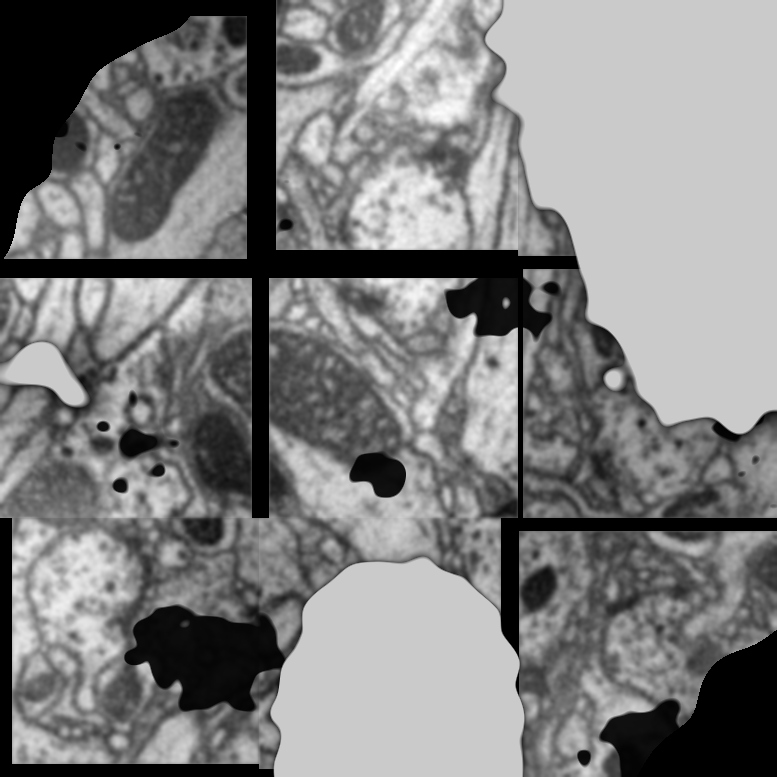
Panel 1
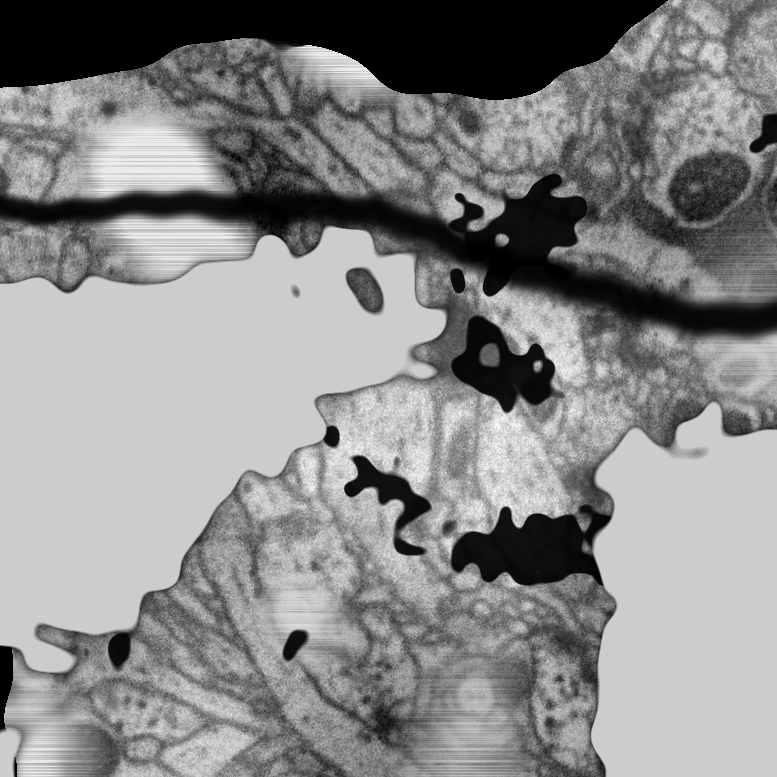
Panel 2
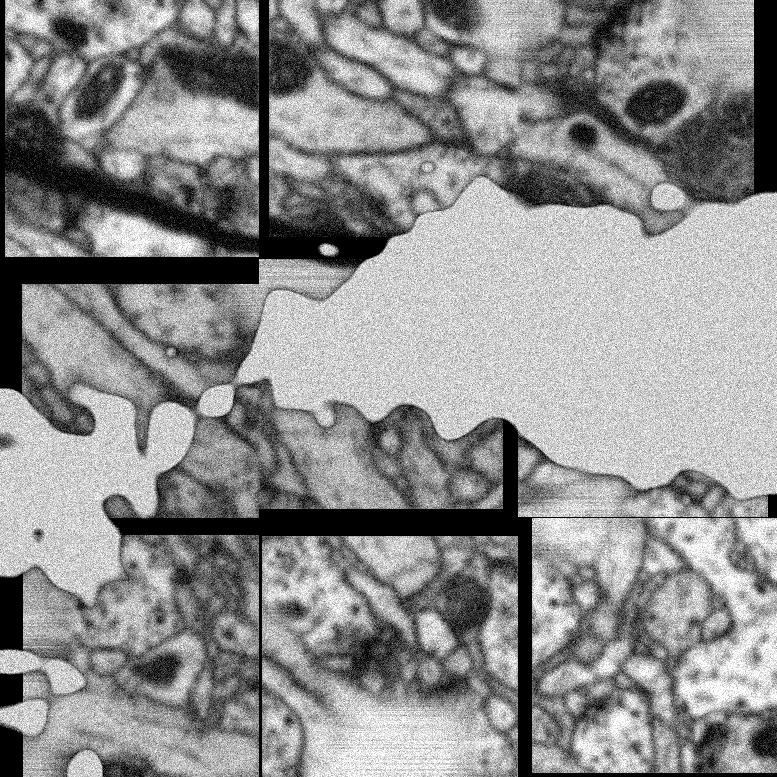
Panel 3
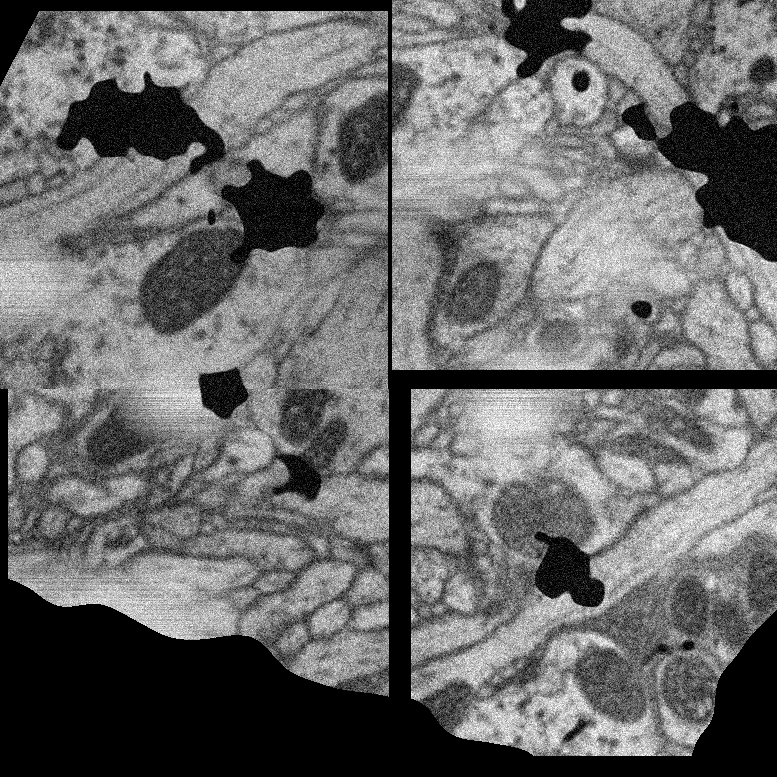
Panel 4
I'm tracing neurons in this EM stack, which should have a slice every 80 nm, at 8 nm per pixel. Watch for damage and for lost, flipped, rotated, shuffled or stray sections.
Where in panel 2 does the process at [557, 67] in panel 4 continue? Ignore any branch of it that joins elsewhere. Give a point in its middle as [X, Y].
[475, 692]

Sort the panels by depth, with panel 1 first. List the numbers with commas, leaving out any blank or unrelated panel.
1, 3, 2, 4

